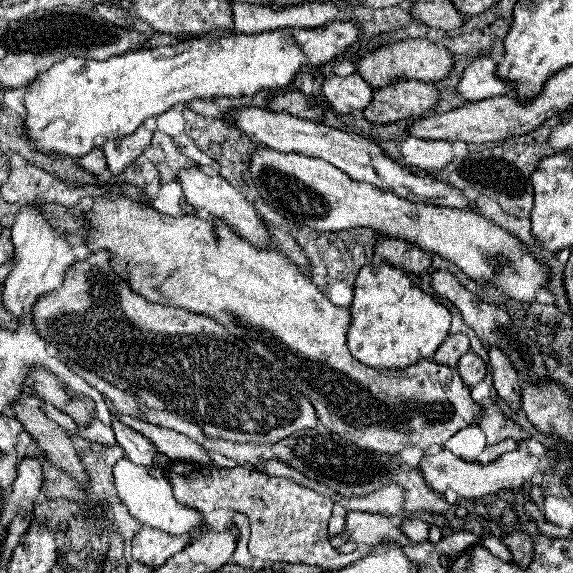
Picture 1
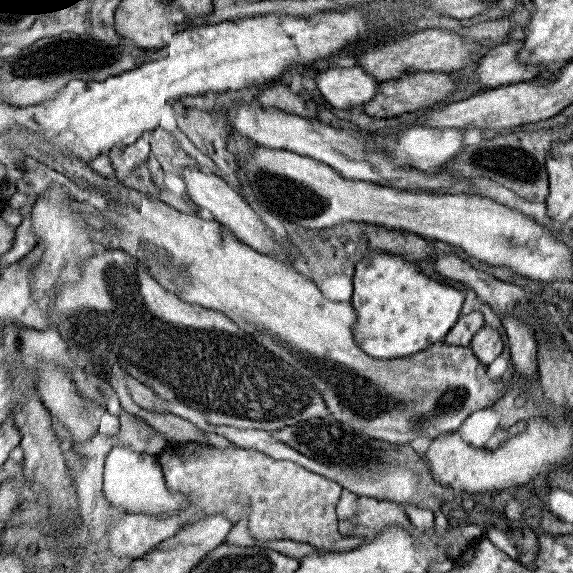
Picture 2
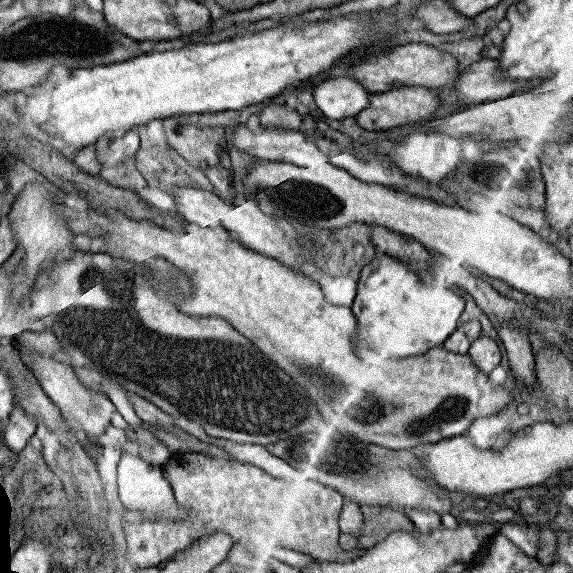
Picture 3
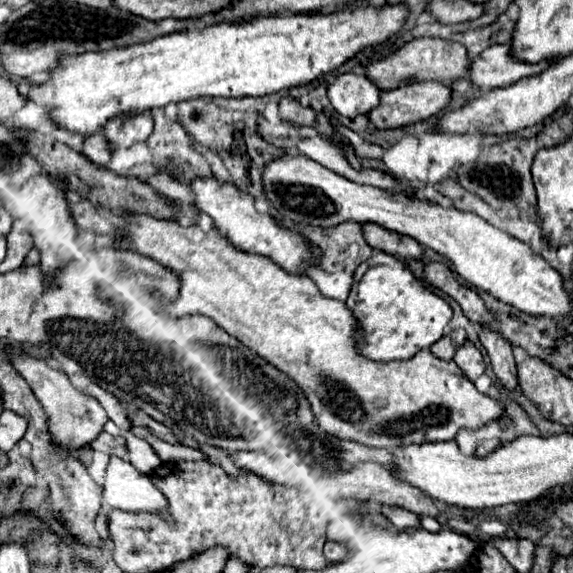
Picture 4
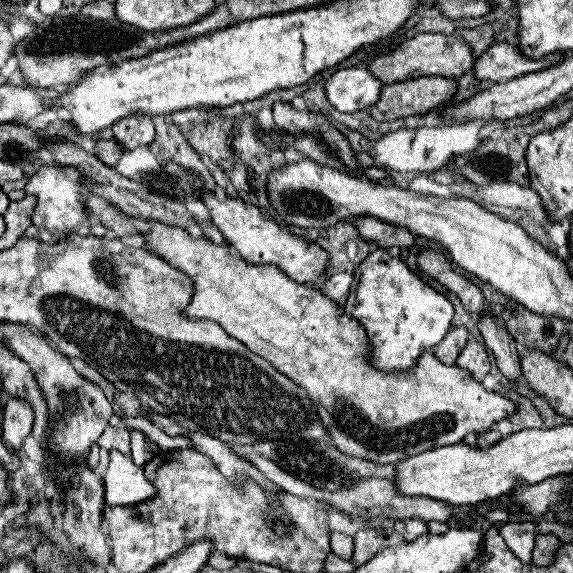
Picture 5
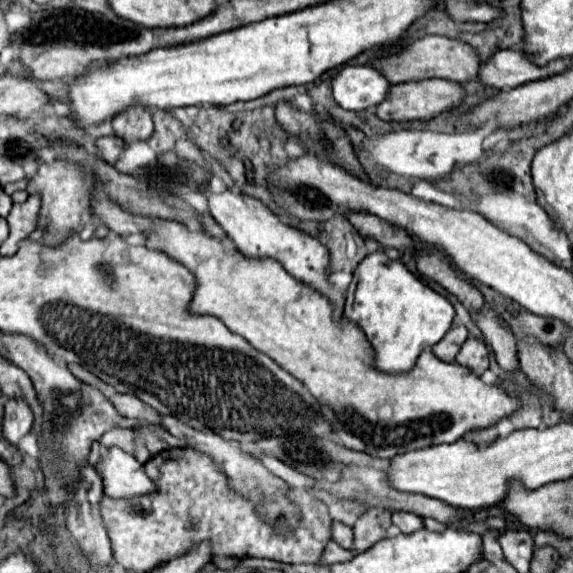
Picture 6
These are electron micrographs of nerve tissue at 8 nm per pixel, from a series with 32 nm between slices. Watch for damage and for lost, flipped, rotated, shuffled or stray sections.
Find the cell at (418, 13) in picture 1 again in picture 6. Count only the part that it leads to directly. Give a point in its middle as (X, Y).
(464, 5)

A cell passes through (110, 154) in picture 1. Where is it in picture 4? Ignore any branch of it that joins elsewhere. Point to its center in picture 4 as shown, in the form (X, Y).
(123, 134)

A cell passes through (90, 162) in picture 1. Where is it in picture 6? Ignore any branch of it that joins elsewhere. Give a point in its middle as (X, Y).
(112, 147)

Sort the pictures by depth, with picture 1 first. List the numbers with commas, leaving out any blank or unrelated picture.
1, 2, 3, 4, 5, 6

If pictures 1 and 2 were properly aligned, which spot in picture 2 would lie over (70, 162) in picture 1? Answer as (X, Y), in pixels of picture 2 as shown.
(81, 165)

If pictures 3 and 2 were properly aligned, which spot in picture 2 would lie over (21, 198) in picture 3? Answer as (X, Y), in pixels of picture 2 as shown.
(44, 195)

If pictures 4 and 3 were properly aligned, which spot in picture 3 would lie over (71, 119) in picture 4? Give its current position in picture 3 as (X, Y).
(67, 129)

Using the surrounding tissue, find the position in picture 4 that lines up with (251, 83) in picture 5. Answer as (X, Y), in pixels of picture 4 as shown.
(262, 79)

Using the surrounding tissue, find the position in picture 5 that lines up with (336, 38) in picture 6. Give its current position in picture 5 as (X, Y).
(330, 40)

